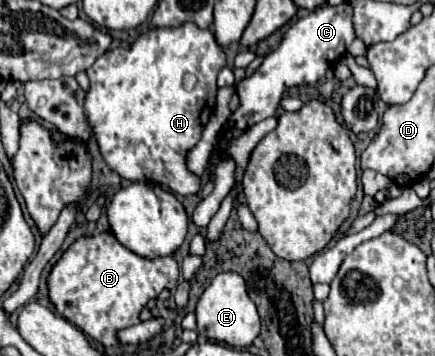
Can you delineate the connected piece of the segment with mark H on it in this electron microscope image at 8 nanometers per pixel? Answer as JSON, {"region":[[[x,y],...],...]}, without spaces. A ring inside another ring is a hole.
{"region":[[[183,23],[179,27],[153,27],[149,29],[149,33],[141,35],[129,49],[113,49],[113,51],[107,51],[105,55],[101,55],[89,69],[87,69],[87,75],[89,75],[89,81],[91,81],[91,89],[85,97],[85,115],[87,115],[87,121],[99,141],[99,147],[101,147],[101,155],[105,159],[105,163],[115,171],[119,173],[123,179],[129,179],[129,181],[155,181],[155,183],[161,183],[165,187],[169,187],[171,191],[179,193],[179,195],[195,195],[199,193],[201,189],[201,179],[189,171],[187,167],[187,153],[197,145],[197,141],[201,139],[201,133],[203,133],[203,127],[205,123],[209,121],[213,109],[215,109],[215,95],[217,95],[217,75],[219,71],[227,65],[227,57],[221,49],[221,45],[217,43],[213,31],[209,29],[201,29],[201,27],[195,27],[195,23]],[[193,73],[197,83],[193,89],[185,89],[185,77]]]}

